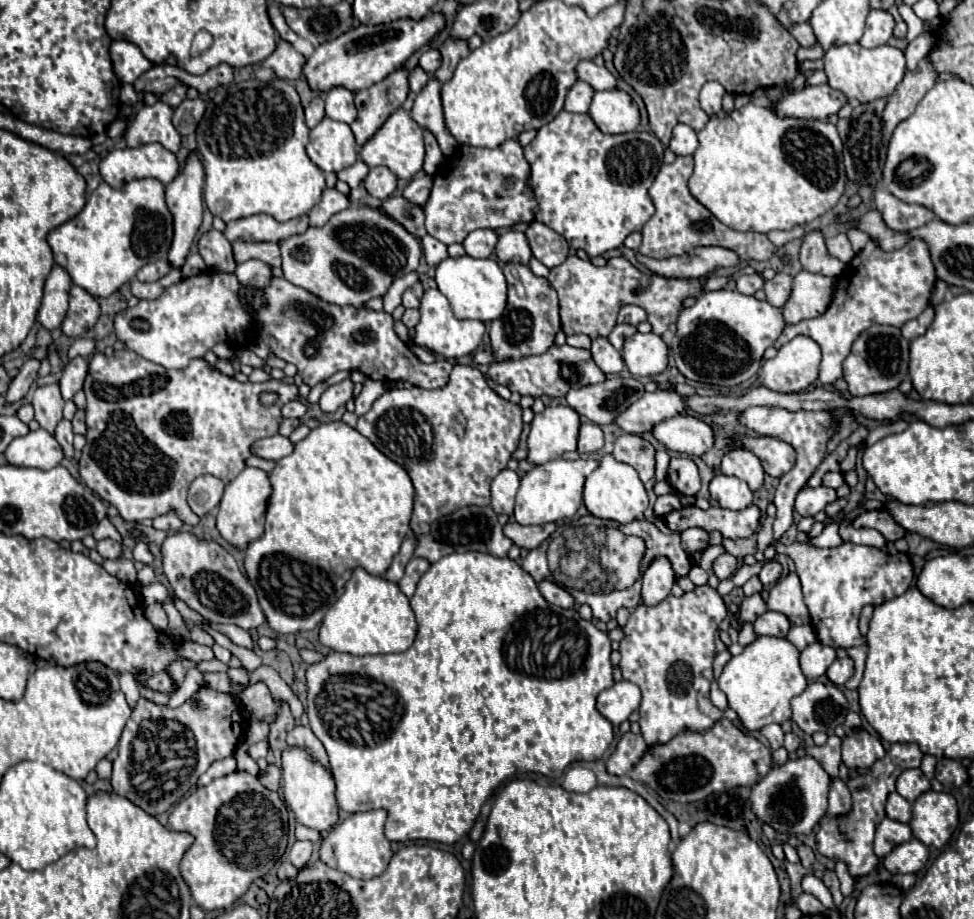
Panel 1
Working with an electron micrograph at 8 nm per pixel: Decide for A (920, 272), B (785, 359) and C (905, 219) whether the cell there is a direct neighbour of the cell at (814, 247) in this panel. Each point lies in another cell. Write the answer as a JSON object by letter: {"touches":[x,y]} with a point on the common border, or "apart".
{"A":{"touches":[841,271]},"B":"apart","C":"apart"}

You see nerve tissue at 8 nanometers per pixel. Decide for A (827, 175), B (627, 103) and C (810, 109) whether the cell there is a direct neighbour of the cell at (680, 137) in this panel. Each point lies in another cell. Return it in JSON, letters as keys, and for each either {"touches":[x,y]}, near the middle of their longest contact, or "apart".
{"A":{"touches":[698,143]},"B":"apart","C":"apart"}

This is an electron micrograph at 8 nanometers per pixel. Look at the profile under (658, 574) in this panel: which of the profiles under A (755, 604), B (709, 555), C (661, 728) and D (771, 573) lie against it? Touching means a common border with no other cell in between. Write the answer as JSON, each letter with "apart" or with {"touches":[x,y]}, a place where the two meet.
{"A":"apart","B":"apart","C":{"touches":[656,603]},"D":"apart"}

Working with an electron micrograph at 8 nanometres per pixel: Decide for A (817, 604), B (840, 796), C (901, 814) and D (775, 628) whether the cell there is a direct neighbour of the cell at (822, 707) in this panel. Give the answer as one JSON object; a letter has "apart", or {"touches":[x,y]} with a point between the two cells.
{"A":"apart","B":"apart","C":"apart","D":"apart"}

